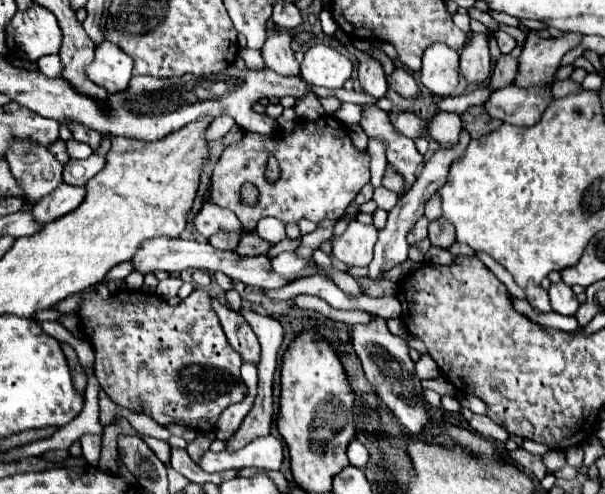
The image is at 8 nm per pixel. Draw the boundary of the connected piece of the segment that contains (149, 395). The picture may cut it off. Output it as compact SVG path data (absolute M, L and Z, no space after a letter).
M136 290L116 292L106 302L100 298L100 294L88 294L84 304L78 310L78 316L80 316L80 322L82 322L84 332L88 336L88 342L94 346L94 352L96 352L96 378L98 378L102 390L110 396L112 402L116 402L116 404L120 404L120 406L124 406L124 408L128 408L132 412L142 412L142 414L154 418L162 426L170 424L170 422L174 422L174 424L178 422L178 424L184 424L184 426L194 428L198 432L212 432L220 412L224 408L228 408L230 404L236 404L236 402L244 400L246 394L248 394L248 388L246 388L246 384L240 378L240 366L242 366L240 354L234 348L230 348L230 344L228 344L228 340L224 336L224 330L222 330L222 326L218 322L218 316L212 310L212 298L210 298L210 294L206 290L194 290L178 306L170 306L166 300L158 298L156 294L144 294L144 292L136 292Z

